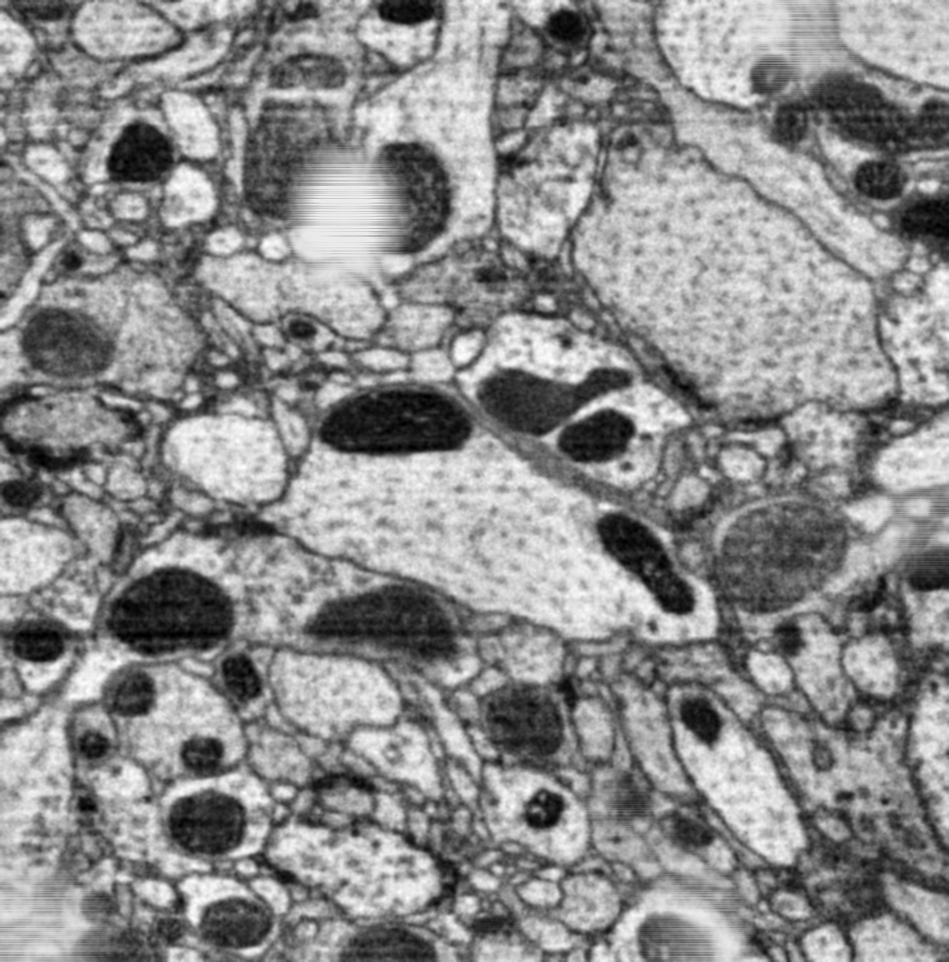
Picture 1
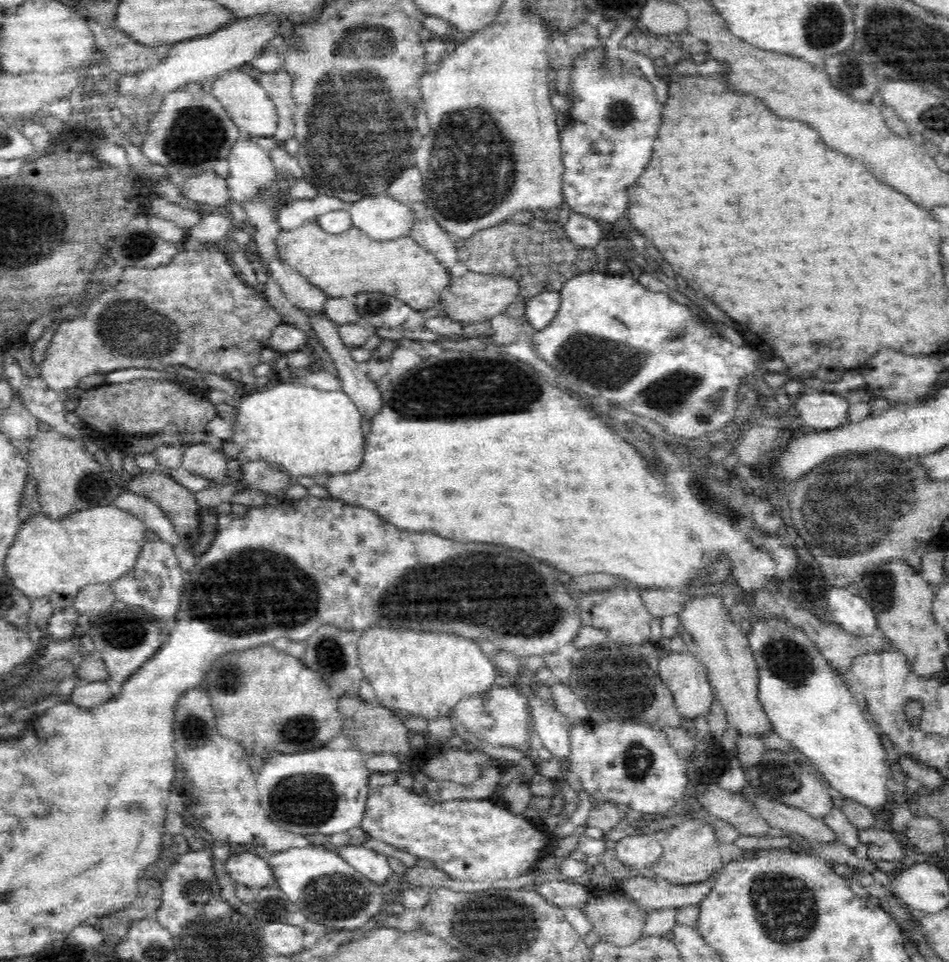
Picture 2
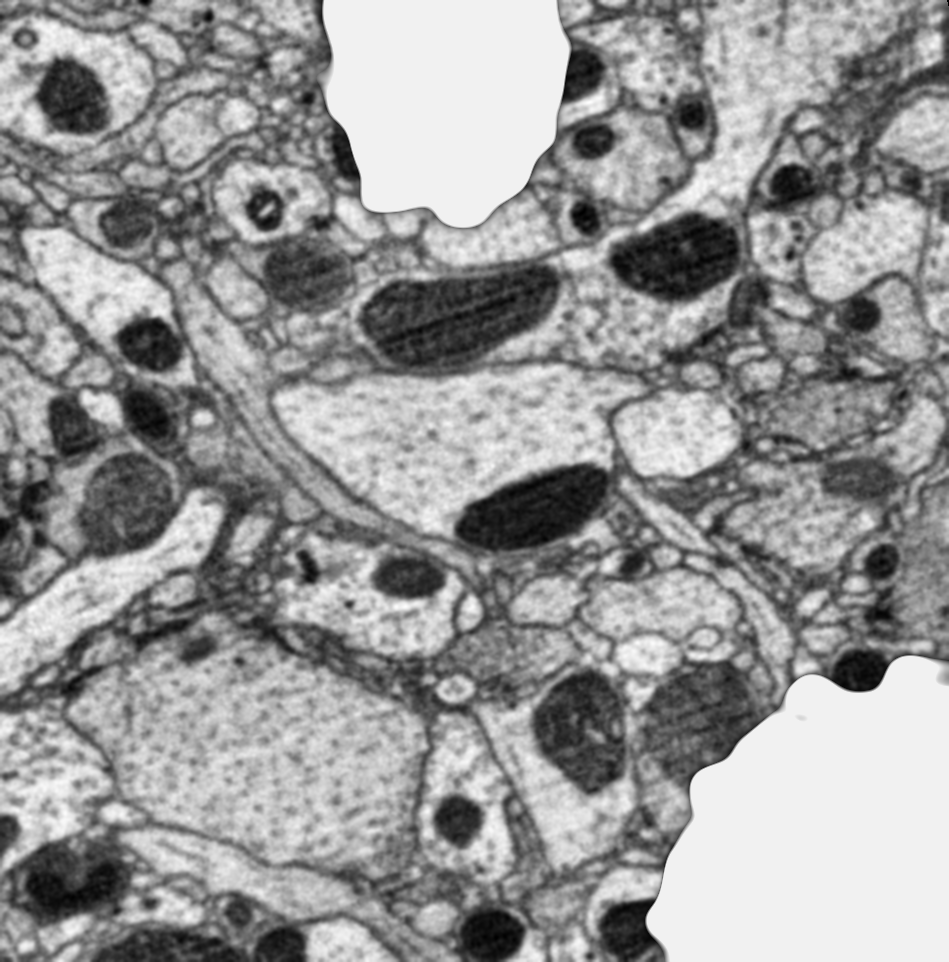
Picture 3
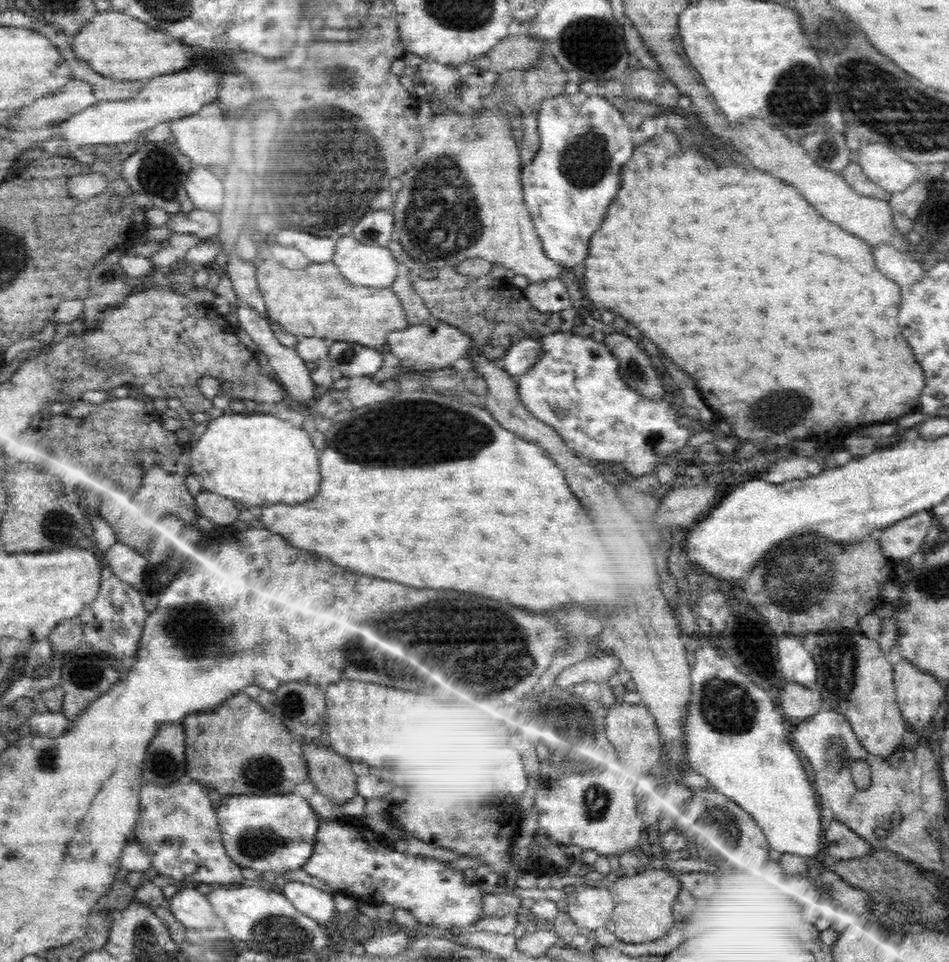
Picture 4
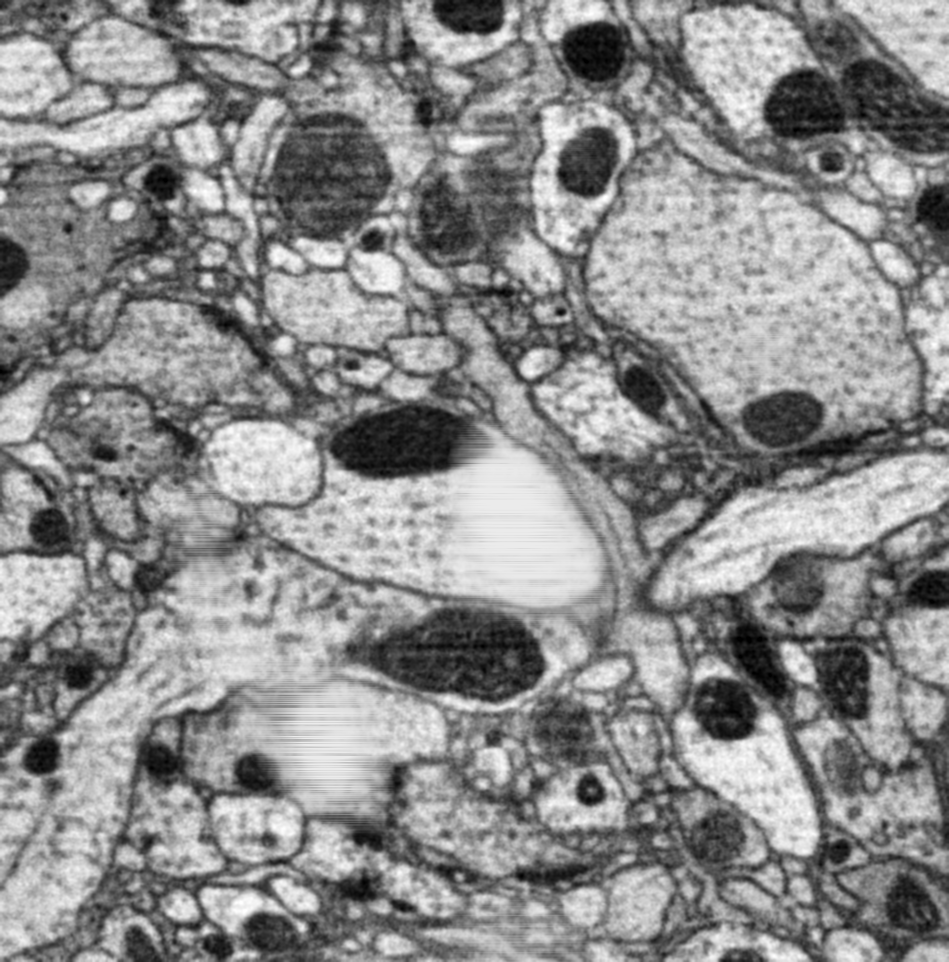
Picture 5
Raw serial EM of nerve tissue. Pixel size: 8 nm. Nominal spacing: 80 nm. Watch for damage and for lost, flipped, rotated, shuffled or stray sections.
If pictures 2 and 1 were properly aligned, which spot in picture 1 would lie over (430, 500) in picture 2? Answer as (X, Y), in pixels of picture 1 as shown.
(347, 533)

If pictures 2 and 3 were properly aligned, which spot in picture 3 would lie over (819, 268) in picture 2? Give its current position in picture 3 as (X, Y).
(219, 729)

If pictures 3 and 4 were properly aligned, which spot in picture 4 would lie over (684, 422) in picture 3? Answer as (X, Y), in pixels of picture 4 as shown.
(251, 468)

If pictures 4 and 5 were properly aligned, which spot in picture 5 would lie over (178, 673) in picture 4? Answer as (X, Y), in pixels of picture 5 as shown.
(172, 669)

